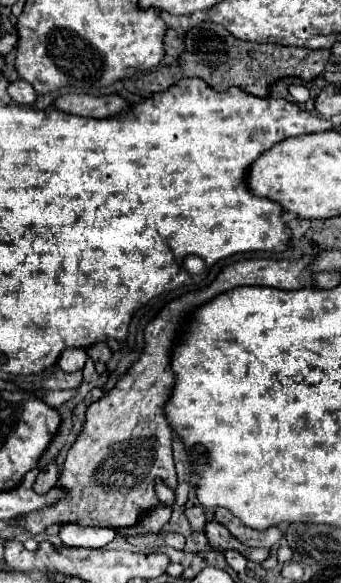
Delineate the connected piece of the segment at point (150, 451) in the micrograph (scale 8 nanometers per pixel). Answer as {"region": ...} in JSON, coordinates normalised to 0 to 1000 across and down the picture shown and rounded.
{"region":[[[889,437],[877,444],[718,444],[718,448],[695,448],[683,455],[654,458],[619,489],[578,496],[578,499],[560,499],[548,506],[531,506],[513,516],[490,520],[460,537],[460,544],[443,547],[425,561],[425,595],[419,595],[413,612],[337,657],[337,664],[326,671],[314,671],[296,684],[284,684],[279,691],[267,691],[255,698],[243,736],[238,736],[232,750],[220,753],[220,760],[208,763],[196,787],[191,787],[191,801],[173,811],[167,835],[191,842],[191,852],[179,852],[179,859],[161,859],[144,873],[109,873],[109,880],[91,880],[85,887],[56,887],[50,901],[67,904],[91,918],[126,914],[144,901],[196,901],[196,897],[220,897],[238,904],[279,901],[279,904],[349,907],[349,904],[402,901],[425,877],[443,877],[466,866],[484,866],[455,849],[455,822],[466,818],[490,835],[501,835],[507,842],[519,839],[519,815],[513,815],[507,770],[501,770],[507,746],[501,746],[496,726],[478,712],[478,695],[490,691],[501,667],[507,667],[507,657],[513,657],[513,643],[501,633],[501,592],[513,588],[519,571],[531,564],[531,554],[543,551],[543,533],[554,537],[572,527],[619,516],[625,509],[636,509],[683,492],[707,492],[707,489],[783,489],[783,492],[806,492],[806,496],[830,496],[830,499],[906,492],[906,489],[918,489],[918,465],[906,461],[918,444],[924,444],[924,437]]]}

